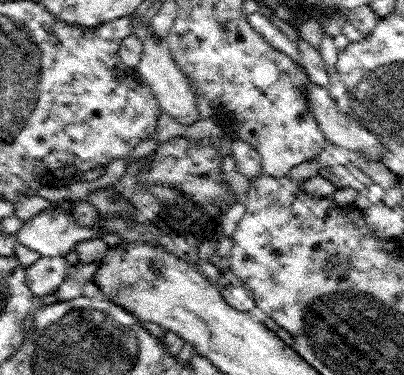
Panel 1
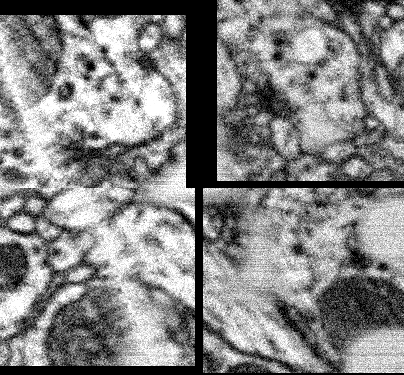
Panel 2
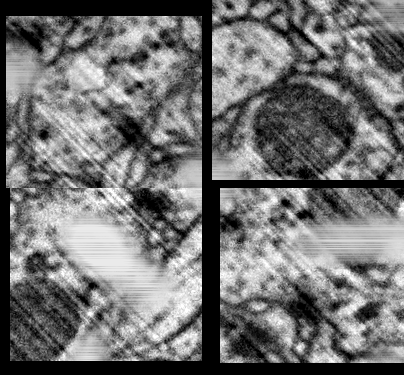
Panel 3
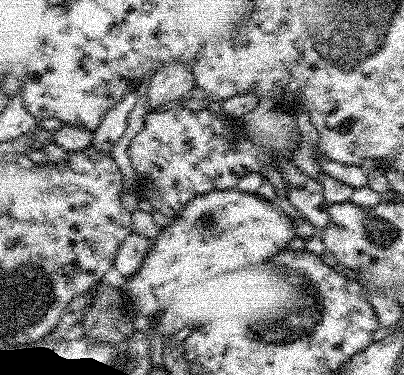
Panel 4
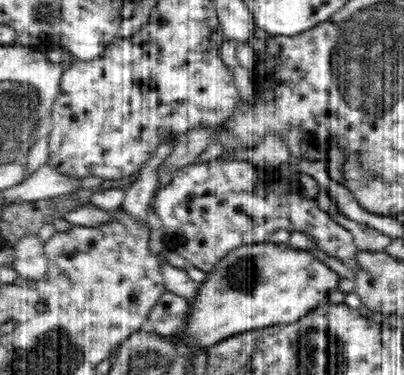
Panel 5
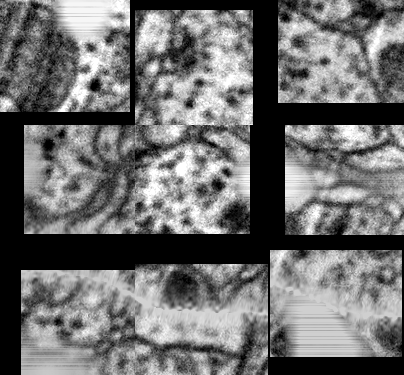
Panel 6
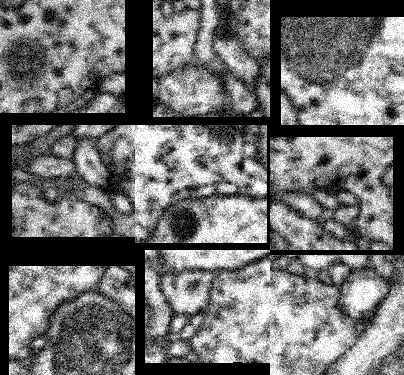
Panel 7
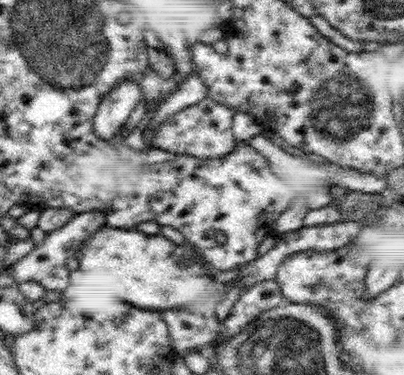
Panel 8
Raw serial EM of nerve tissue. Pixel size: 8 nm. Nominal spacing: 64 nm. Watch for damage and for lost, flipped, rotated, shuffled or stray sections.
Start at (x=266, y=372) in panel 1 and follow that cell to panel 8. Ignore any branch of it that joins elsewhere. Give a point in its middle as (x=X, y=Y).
(x=150, y=273)

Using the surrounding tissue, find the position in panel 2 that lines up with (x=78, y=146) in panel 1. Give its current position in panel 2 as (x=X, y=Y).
(x=87, y=130)

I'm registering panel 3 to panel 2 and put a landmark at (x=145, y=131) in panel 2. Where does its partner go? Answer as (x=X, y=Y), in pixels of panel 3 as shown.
(x=236, y=293)

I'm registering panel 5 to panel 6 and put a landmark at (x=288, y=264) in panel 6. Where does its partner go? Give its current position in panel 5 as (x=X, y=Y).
(x=137, y=287)

